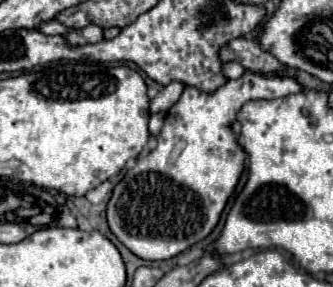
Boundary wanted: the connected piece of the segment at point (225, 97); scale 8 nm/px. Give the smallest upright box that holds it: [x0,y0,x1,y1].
[106,71,302,261]

